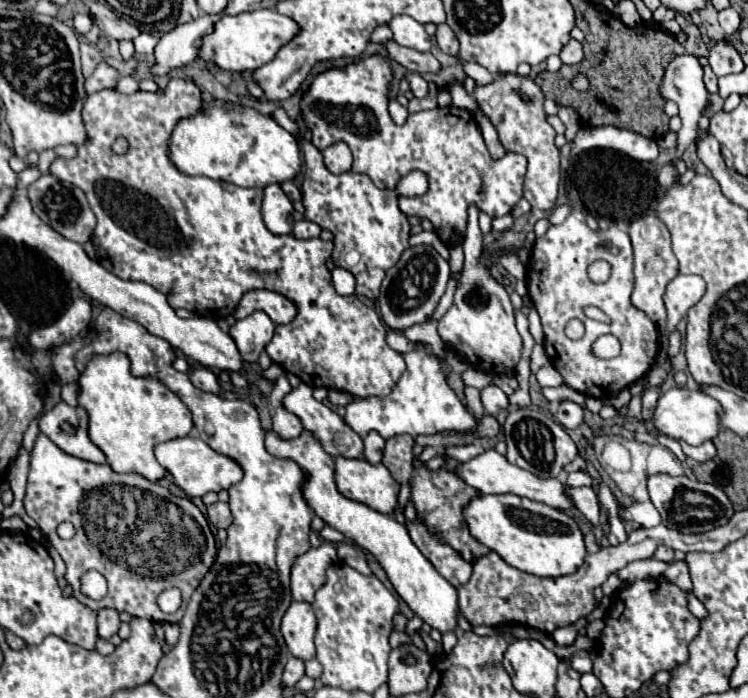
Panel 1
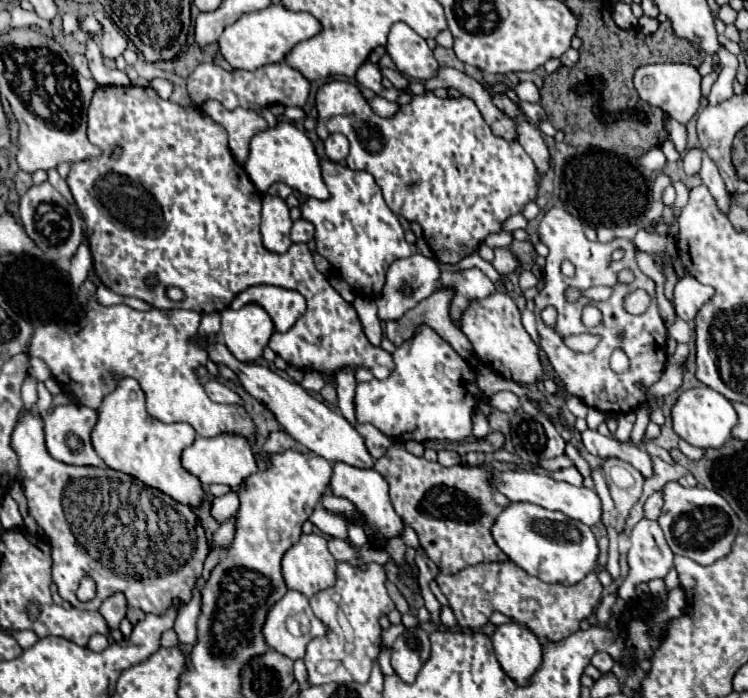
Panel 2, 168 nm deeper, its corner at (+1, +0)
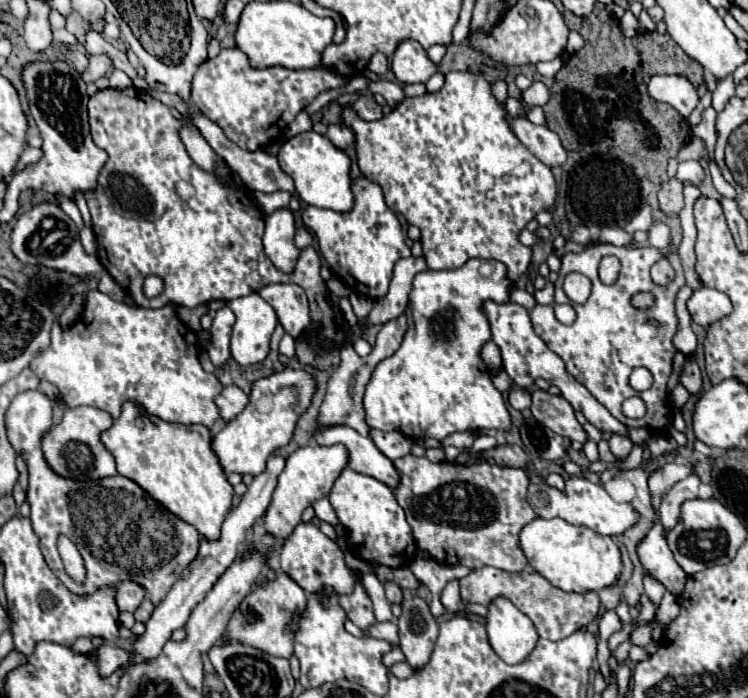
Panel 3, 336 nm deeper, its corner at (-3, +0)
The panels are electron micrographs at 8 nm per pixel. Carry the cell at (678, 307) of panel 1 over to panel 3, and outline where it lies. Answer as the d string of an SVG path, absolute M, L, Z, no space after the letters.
M702 287L692 293L692 297L688 301L688 311L690 311L694 323L708 327L714 321L732 313L732 303L724 293L720 293L716 289Z

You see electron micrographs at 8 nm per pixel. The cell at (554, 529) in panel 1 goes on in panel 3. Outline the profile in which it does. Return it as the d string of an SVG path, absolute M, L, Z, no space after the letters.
M534 519L520 531L520 547L534 571L562 591L588 593L612 587L622 575L620 549L612 537L598 535L588 527L574 527L562 519Z

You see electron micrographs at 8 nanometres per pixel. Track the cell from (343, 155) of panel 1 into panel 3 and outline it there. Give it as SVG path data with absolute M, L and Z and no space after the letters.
M332 123L328 125L326 137L340 149L346 149L348 145L354 143L354 133L344 125L344 123Z

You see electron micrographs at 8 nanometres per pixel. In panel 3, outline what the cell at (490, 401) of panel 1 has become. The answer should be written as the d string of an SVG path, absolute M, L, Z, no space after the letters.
M514 387L510 393L508 393L508 401L514 409L518 411L524 411L530 407L530 391L526 389L520 389L520 387Z

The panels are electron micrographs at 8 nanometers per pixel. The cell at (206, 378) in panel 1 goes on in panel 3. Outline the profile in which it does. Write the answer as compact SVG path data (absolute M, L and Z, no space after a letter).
M228 385L224 387L224 391L216 397L216 407L220 411L220 419L222 421L232 421L232 417L236 417L238 413L244 411L244 407L248 405L248 395L236 387L236 385Z

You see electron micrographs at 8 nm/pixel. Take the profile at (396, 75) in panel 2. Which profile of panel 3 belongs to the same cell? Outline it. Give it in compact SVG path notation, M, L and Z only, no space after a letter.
M374 53L374 55L370 57L368 69L374 71L376 75L384 75L384 73L388 71L388 59L386 59L382 53Z

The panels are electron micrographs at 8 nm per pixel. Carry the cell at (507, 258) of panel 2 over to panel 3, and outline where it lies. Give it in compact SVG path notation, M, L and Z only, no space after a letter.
M448 73L446 75L446 83L438 93L424 93L422 97L412 97L412 99L404 99L392 113L388 113L386 117L378 119L378 121L362 121L352 109L342 111L342 119L344 123L354 131L356 135L356 153L358 153L358 165L360 171L374 183L378 183L384 191L384 199L386 205L392 211L398 211L410 225L416 225L422 231L422 247L424 247L424 261L430 269L434 271L448 271L448 269L458 269L460 265L464 265L468 259L480 257L480 259L496 259L502 261L508 267L508 277L518 281L518 277L526 271L528 263L530 263L530 255L532 249L522 245L518 235L520 231L528 225L528 221L532 221L540 211L548 211L554 205L556 199L556 181L552 171L538 161L520 141L518 137L512 133L512 127L508 125L508 117L526 117L524 105L520 99L514 97L506 97L506 105L496 101L496 97L492 97L492 85L474 73Z

